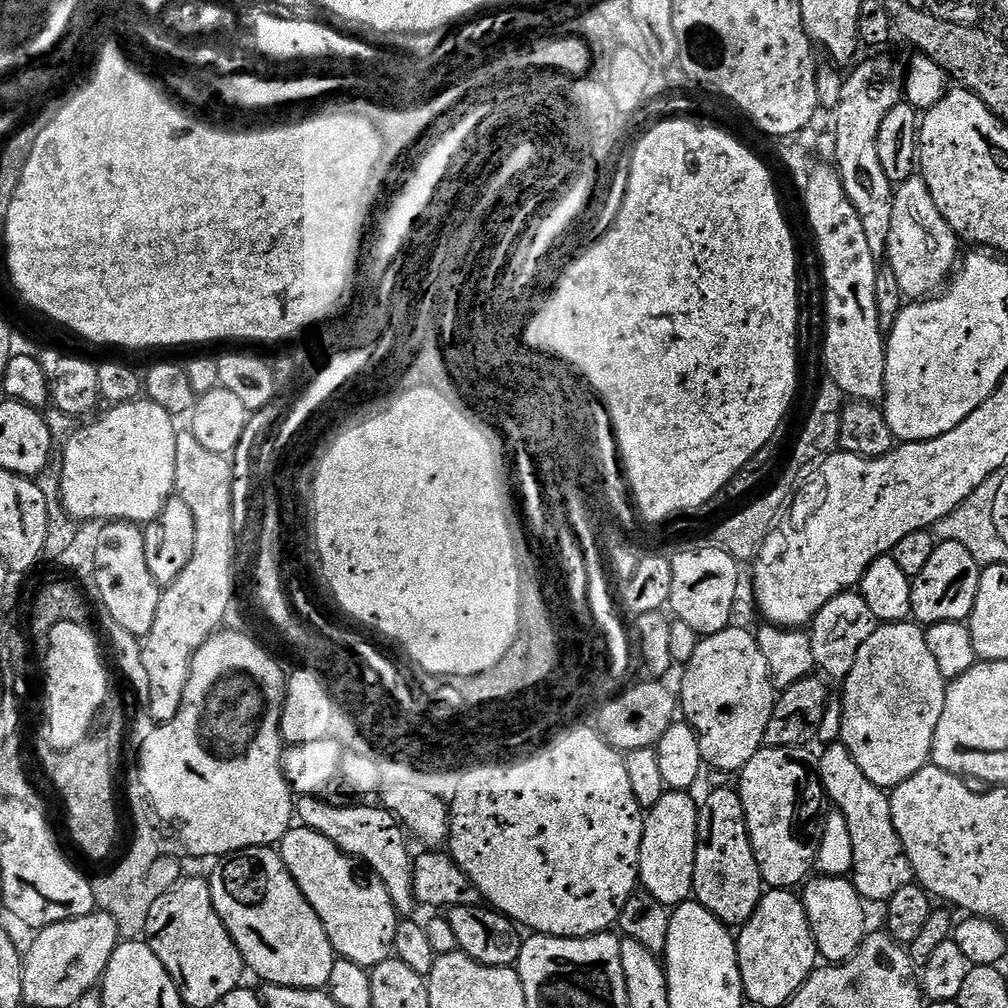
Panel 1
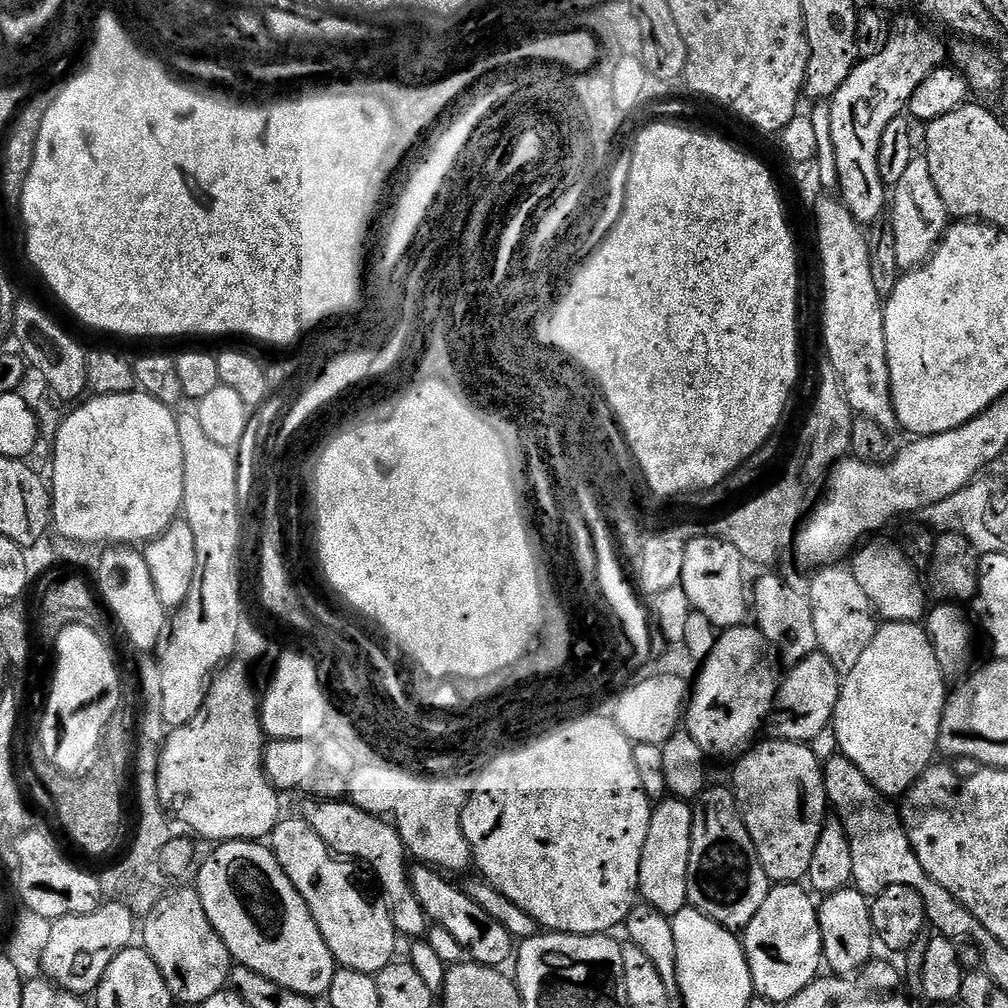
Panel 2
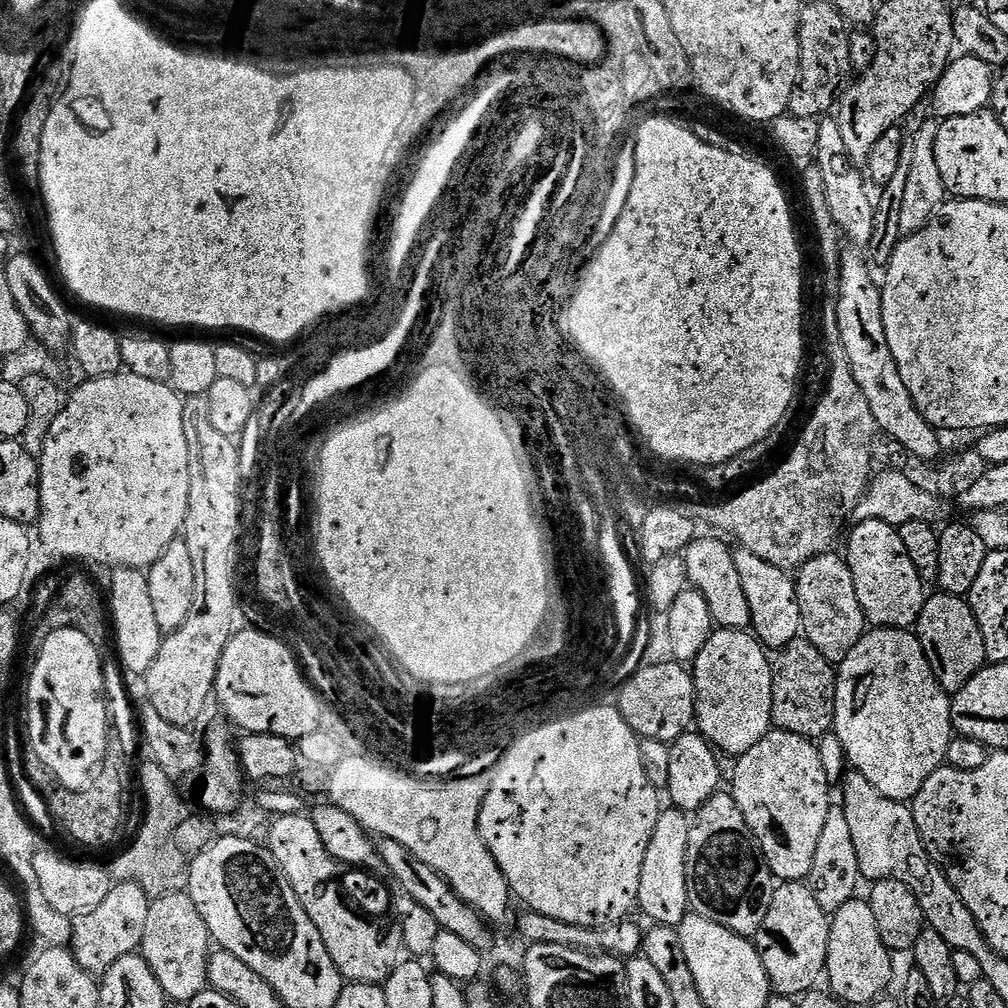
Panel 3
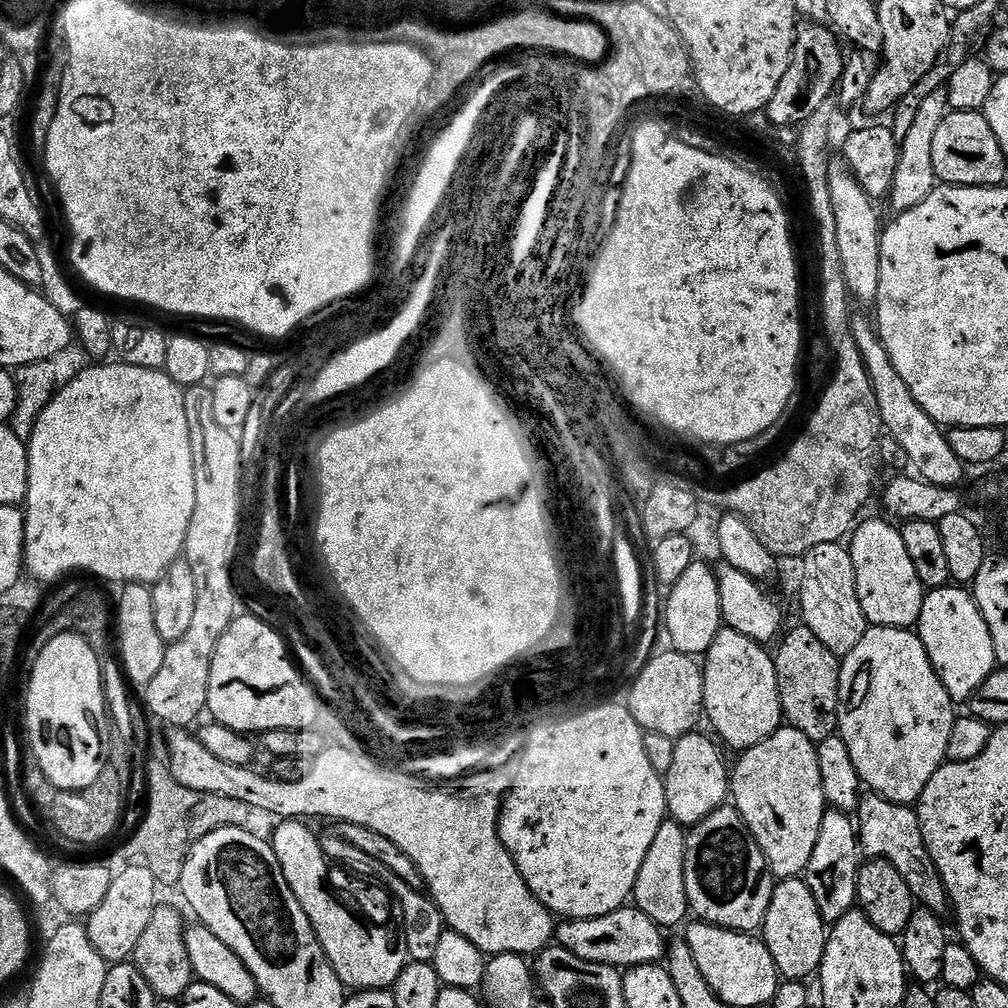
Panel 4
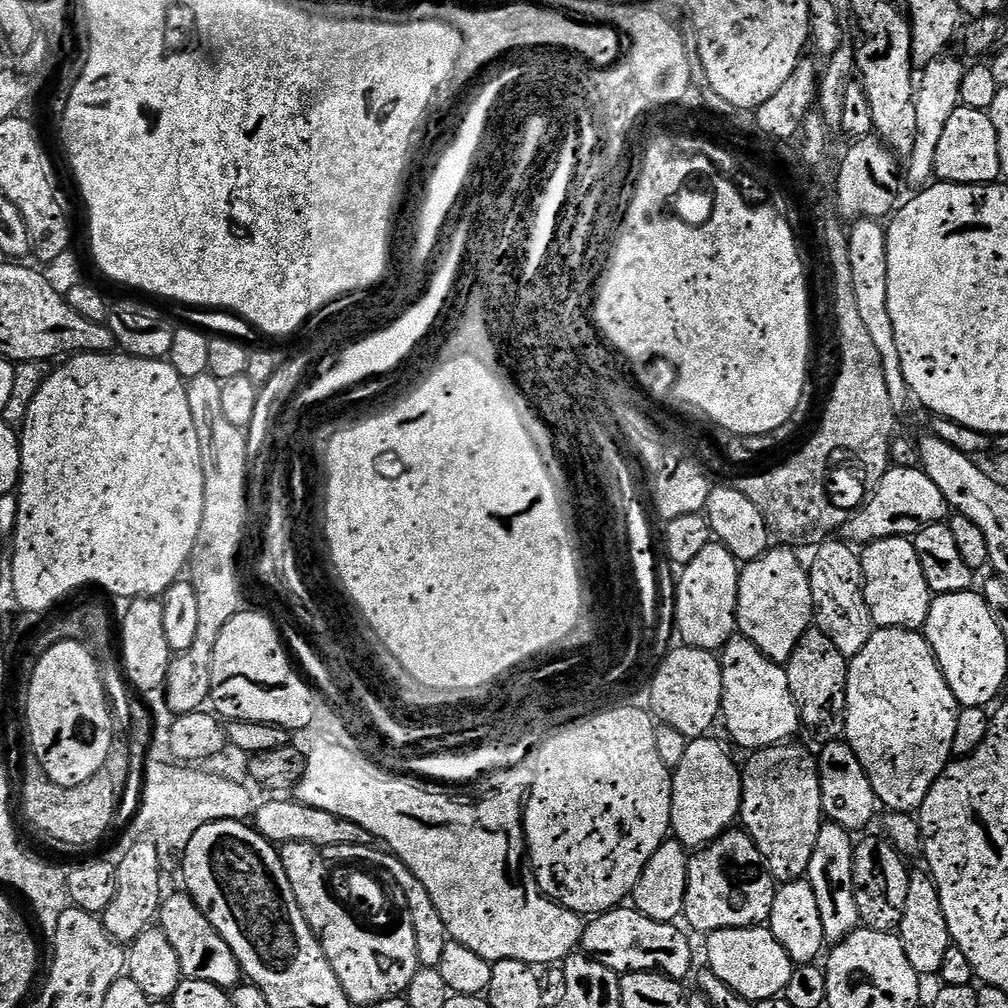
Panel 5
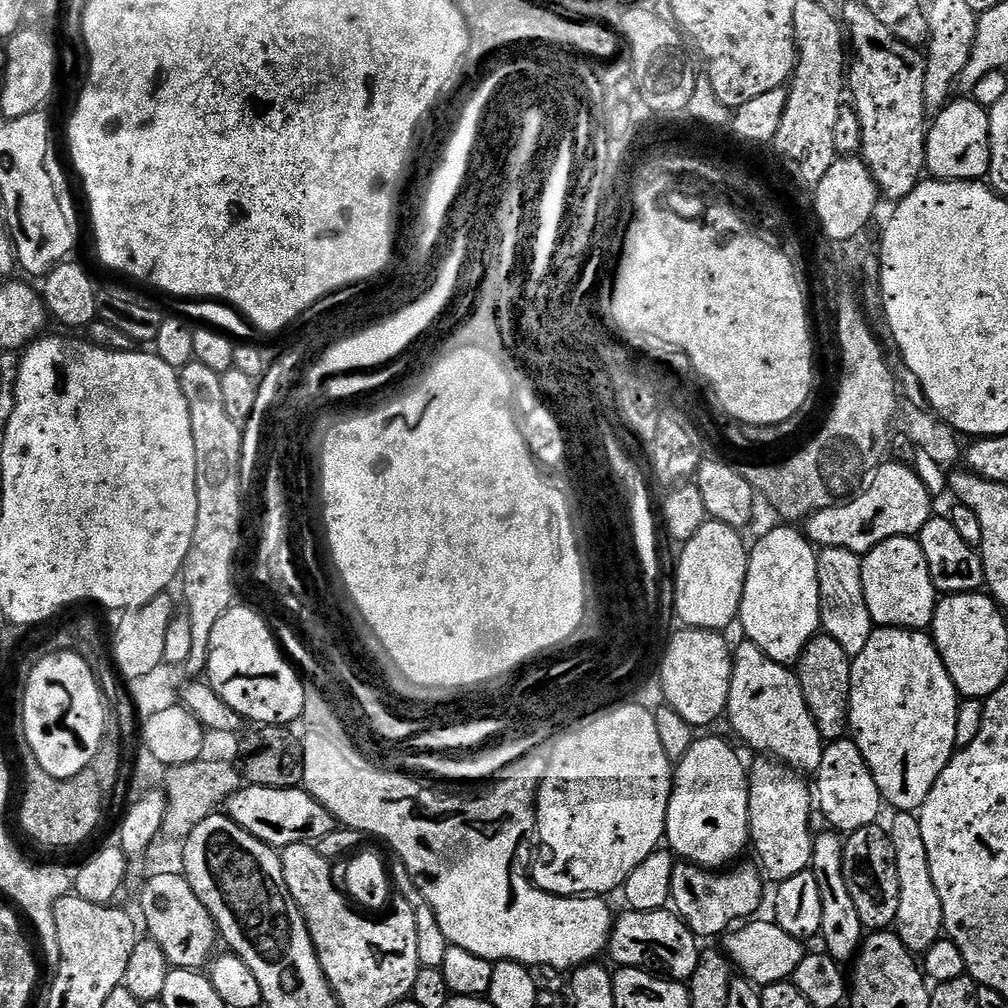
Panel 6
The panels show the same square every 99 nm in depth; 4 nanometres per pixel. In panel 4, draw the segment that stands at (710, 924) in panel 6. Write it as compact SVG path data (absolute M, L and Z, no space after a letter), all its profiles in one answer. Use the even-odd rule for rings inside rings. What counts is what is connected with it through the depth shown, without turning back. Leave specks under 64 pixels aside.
M735 806L714 810L701 824L695 825L687 833L687 837L684 877L691 915L697 921L714 924L717 928L731 928L735 932L752 934L763 929L778 880L768 867L768 860L752 837L752 831L746 826L740 811Z

